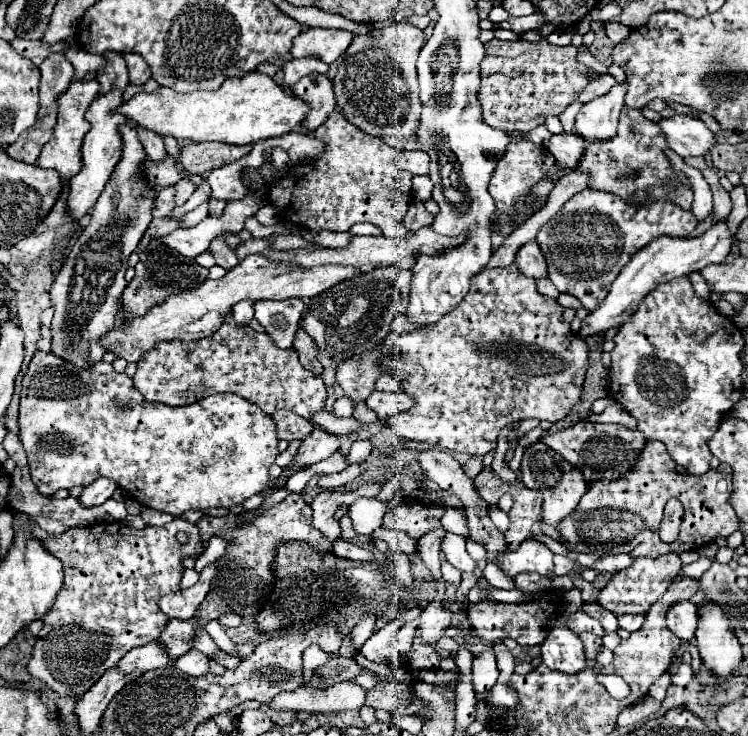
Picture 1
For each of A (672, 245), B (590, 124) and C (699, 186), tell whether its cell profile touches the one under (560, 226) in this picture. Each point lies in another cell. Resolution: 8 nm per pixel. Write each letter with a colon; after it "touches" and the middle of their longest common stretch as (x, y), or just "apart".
A: touches (630, 259)
B: apart
C: touches (694, 215)

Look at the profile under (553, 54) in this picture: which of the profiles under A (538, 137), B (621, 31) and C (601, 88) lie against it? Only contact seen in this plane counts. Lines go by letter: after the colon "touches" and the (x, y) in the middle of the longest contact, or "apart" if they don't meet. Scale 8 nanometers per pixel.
A: touches (534, 127)
B: apart
C: touches (583, 90)

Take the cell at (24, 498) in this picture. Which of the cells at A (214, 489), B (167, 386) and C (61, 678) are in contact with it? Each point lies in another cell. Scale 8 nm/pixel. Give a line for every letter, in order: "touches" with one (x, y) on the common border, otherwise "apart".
A: touches (28, 470)
B: apart
C: touches (76, 526)

